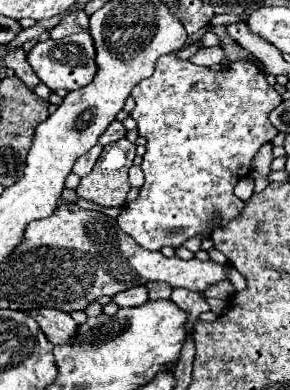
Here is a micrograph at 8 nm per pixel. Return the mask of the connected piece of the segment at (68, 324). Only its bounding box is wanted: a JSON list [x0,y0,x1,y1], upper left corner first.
[27,308,77,344]

